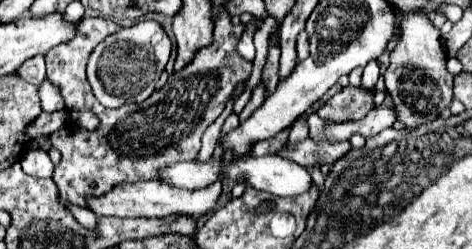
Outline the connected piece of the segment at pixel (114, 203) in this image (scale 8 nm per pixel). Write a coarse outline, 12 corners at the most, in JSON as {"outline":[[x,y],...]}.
{"outline":[[155,180],[121,182],[87,208],[103,216],[201,218],[222,182],[177,190]]}

